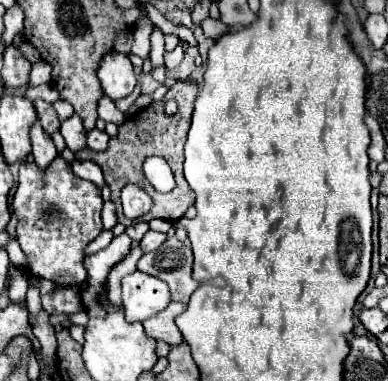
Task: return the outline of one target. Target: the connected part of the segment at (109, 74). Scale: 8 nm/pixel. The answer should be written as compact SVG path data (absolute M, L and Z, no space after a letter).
M114 51L102 57L98 67L98 79L102 83L104 93L112 97L114 101L130 95L136 85L136 77L134 77L128 55L114 53Z

